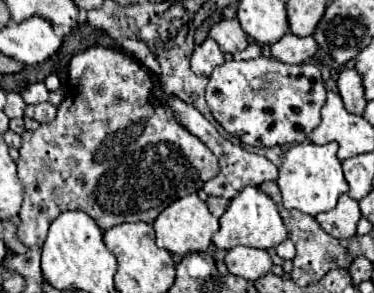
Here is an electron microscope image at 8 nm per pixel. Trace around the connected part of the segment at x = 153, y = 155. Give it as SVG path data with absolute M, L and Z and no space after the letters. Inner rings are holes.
M93 46L71 58L69 82L65 88L67 96L57 108L55 120L21 136L23 146L19 148L17 172L25 186L25 200L19 212L17 238L25 246L41 246L49 224L65 210L83 210L103 226L103 230L123 222L153 224L171 202L201 190L209 178L217 176L219 162L213 152L197 136L191 136L165 106L149 104L147 96L151 88L153 82L147 70L117 48ZM99 184L103 184L103 208L95 192Z

